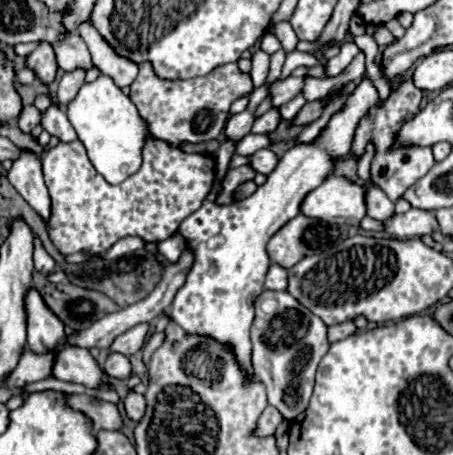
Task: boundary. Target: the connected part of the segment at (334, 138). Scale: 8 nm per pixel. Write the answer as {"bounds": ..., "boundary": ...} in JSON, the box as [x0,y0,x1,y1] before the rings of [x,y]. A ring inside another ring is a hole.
{"bounds":[170,77,378,373],"boundary":[[[364,77],[346,97],[340,111],[330,117],[324,131],[320,131],[312,143],[292,145],[278,161],[276,169],[268,175],[268,181],[260,185],[254,195],[238,203],[218,205],[216,195],[220,185],[214,183],[202,207],[178,227],[178,233],[190,243],[196,261],[184,287],[174,297],[170,319],[176,321],[188,335],[210,337],[226,345],[246,373],[252,373],[252,343],[248,331],[254,319],[254,299],[264,291],[264,275],[270,267],[266,243],[284,223],[300,213],[304,195],[314,191],[334,171],[336,161],[348,155],[358,121],[374,109],[376,103],[378,91],[374,83]]]}

